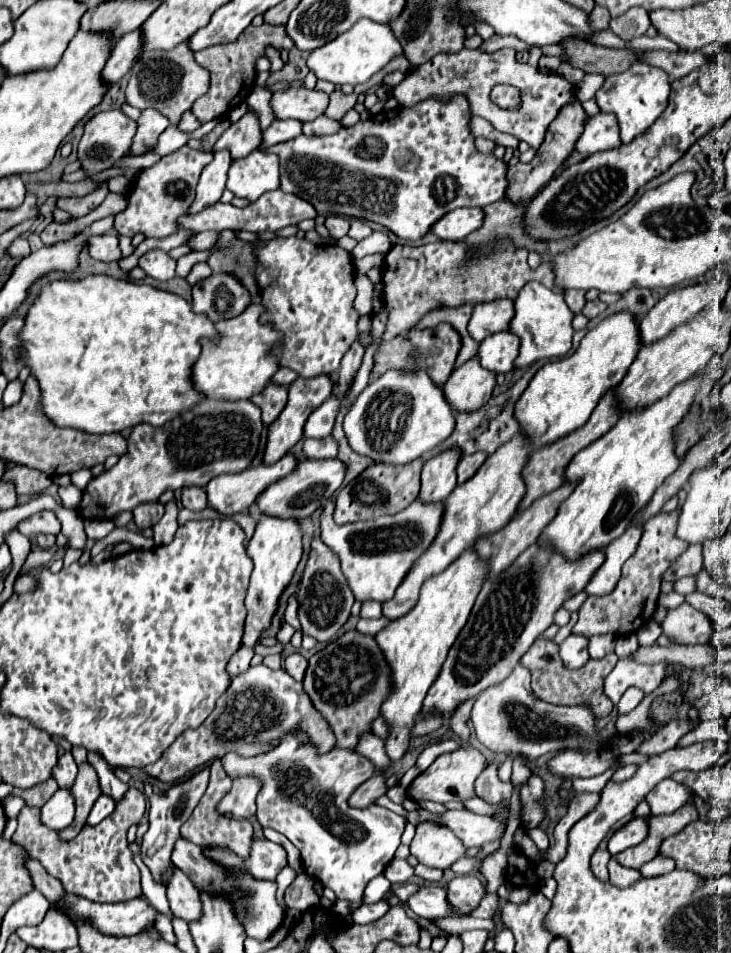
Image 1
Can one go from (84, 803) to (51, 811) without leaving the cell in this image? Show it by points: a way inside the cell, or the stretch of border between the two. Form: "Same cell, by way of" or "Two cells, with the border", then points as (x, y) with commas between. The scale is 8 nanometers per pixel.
Two cells, with the border (59, 833), (61, 831), (64, 831), (68, 826), (70, 826), (70, 824), (72, 824), (75, 816), (74, 797), (72, 796), (72, 793), (69, 789)

